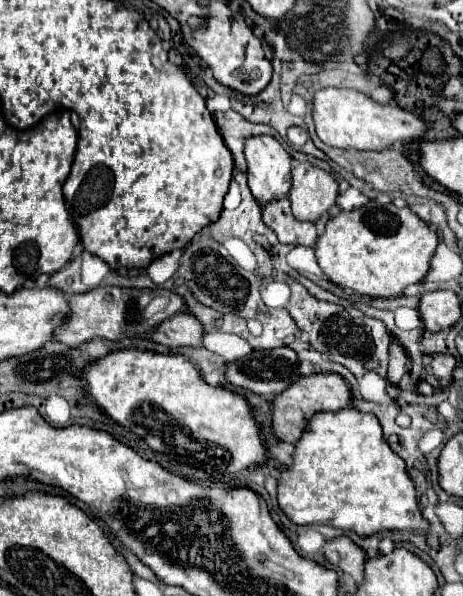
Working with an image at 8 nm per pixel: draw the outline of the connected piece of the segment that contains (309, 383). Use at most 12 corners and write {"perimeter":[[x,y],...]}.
{"perimeter":[[341,375],[301,377],[273,399],[273,433],[297,443],[311,415],[349,407]]}

